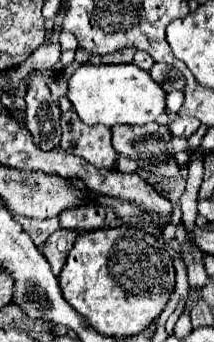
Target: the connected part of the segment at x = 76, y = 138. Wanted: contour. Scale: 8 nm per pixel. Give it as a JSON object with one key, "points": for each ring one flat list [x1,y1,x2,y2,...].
{"points":[[71,109,61,115,63,137,59,147,67,153,87,159,95,167,115,167,119,153,111,145,111,129,103,125,85,125]]}

